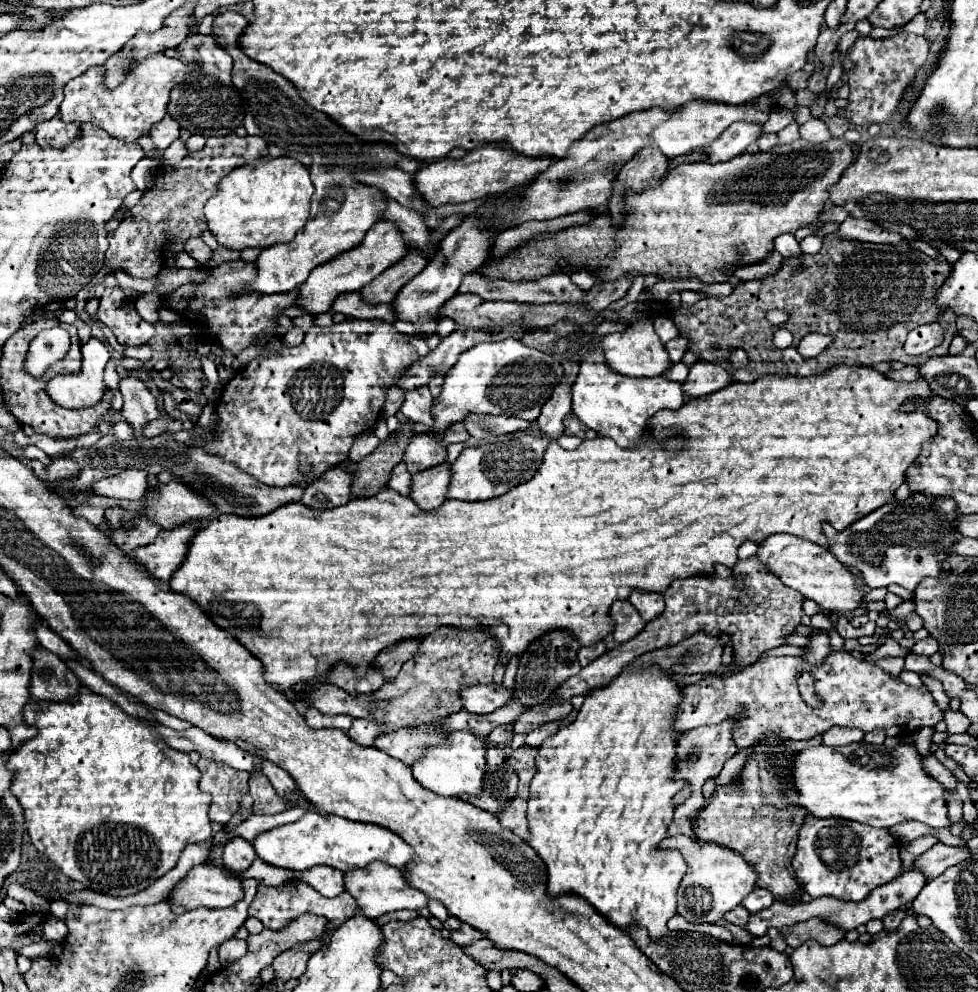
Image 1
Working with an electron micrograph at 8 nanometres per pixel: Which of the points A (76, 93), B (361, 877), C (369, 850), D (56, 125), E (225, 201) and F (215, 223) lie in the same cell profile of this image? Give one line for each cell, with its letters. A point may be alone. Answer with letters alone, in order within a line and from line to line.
A
B
C
D
E F

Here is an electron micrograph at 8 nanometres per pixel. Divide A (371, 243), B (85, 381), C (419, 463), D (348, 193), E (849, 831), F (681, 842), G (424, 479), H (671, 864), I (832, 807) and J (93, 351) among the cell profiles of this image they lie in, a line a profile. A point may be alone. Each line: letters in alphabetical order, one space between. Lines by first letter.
A
B J
C
D
E
F
G
H
I

